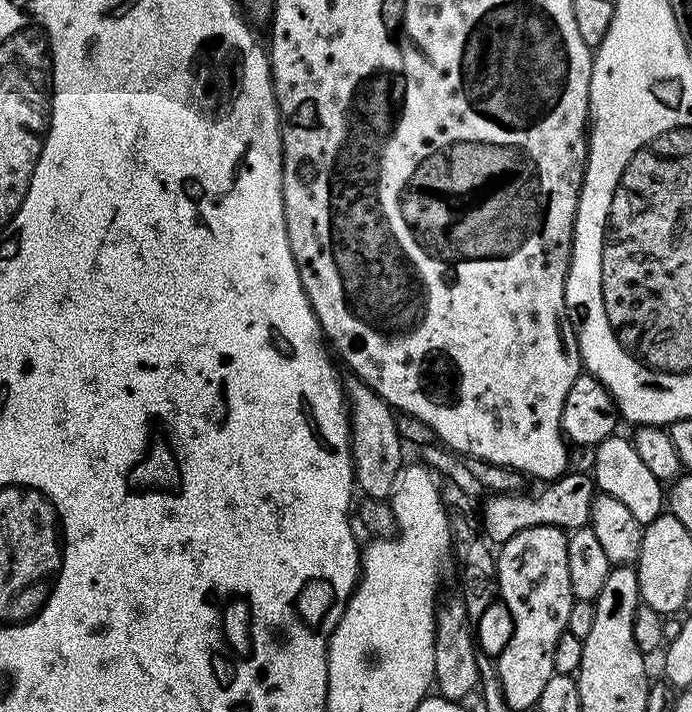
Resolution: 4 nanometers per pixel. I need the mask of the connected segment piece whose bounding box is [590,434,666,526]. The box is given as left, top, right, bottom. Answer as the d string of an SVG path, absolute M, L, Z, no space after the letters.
M613 434L607 436L600 444L595 445L592 456L590 475L596 481L596 487L601 493L610 498L618 498L622 506L634 514L641 526L654 522L666 508L666 488L654 473L642 462L638 450L634 450L631 439L627 435Z

